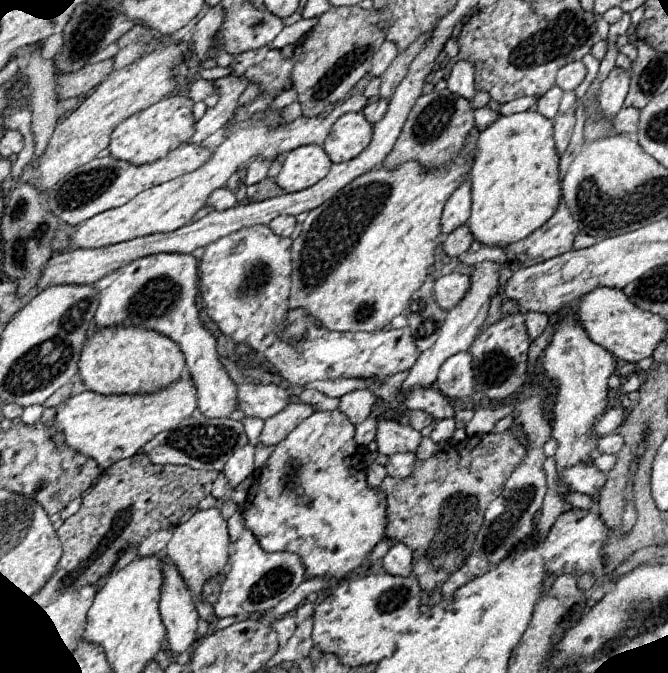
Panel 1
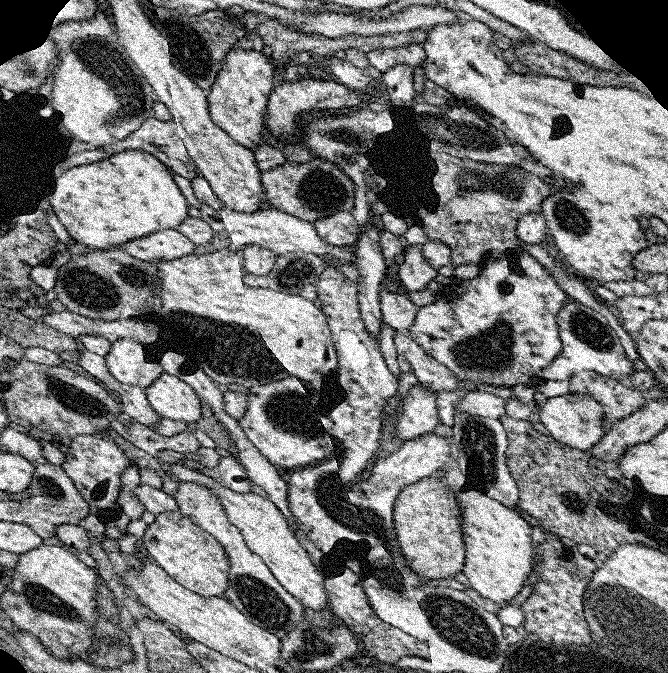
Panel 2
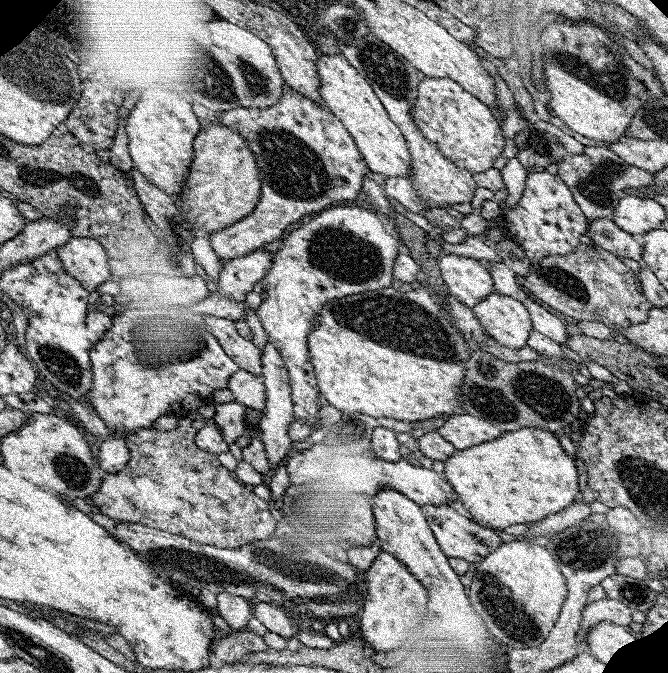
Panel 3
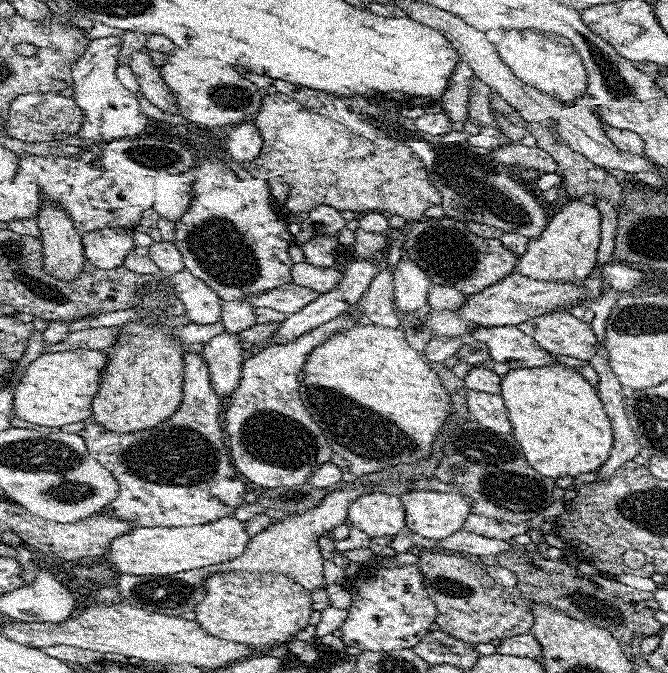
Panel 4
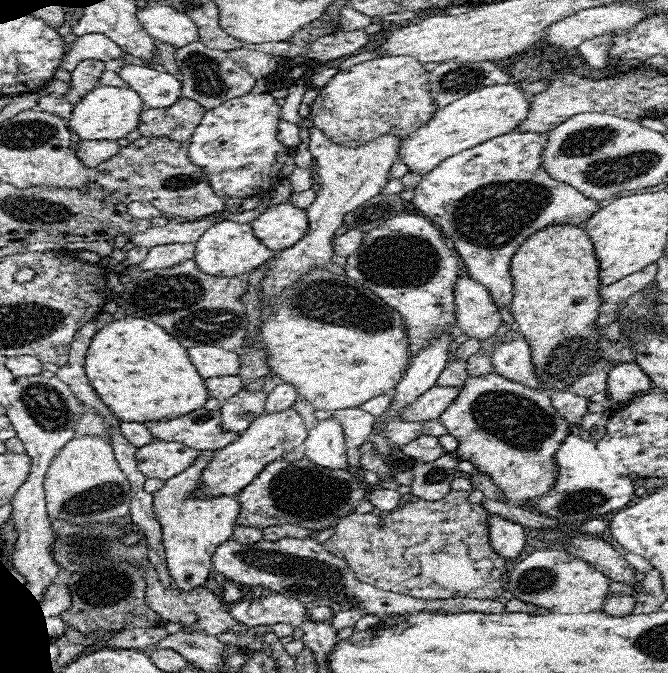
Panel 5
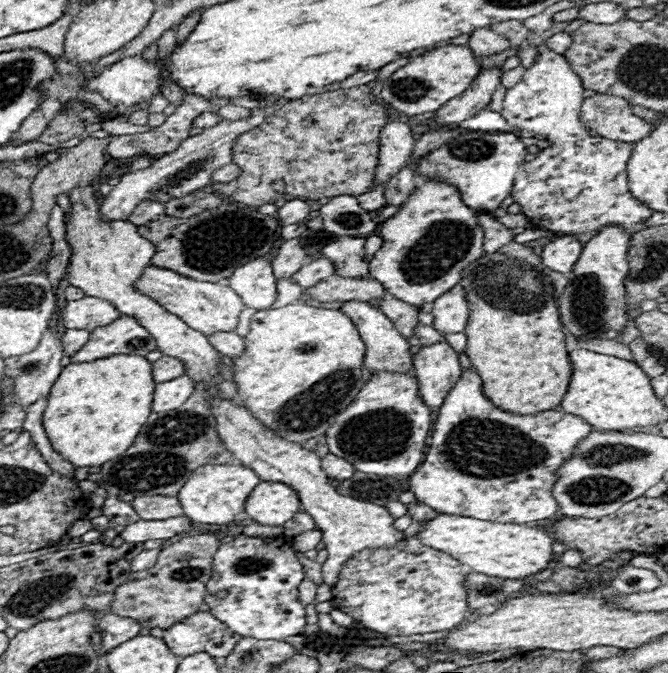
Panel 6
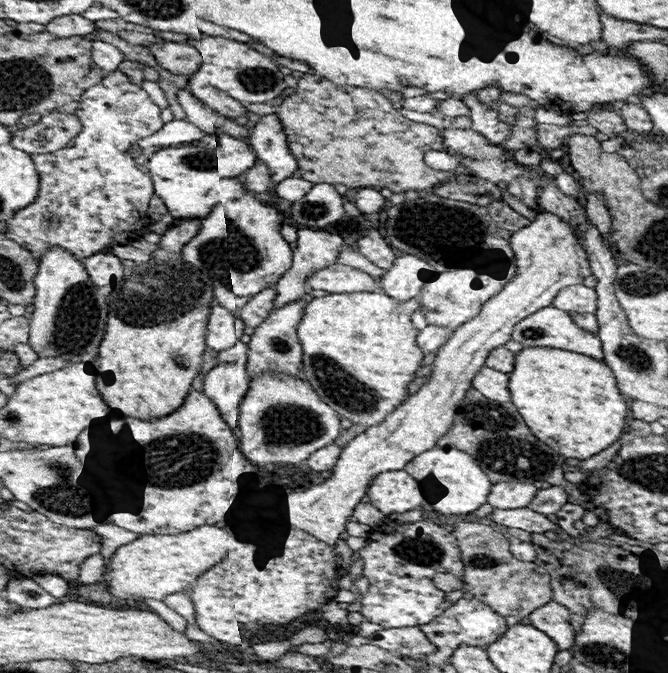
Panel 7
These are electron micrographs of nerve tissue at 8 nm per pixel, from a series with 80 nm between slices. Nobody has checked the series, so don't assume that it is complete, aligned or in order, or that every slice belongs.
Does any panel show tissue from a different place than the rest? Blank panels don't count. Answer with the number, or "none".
none

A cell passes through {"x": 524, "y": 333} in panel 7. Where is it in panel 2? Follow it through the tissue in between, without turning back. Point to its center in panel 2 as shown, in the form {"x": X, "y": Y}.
{"x": 278, "y": 232}

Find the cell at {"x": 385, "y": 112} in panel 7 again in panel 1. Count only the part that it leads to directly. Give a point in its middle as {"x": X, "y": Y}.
{"x": 438, "y": 510}

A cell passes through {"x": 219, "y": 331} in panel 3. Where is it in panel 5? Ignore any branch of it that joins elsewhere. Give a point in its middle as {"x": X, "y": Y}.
{"x": 427, "y": 405}

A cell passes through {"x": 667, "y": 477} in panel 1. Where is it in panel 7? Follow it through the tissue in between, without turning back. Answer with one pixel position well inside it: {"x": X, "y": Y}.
{"x": 561, "y": 10}

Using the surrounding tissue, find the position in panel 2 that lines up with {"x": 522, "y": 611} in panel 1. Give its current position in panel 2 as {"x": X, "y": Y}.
{"x": 544, "y": 90}

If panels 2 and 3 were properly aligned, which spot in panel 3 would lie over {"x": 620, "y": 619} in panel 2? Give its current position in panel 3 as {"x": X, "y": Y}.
{"x": 44, "y": 69}

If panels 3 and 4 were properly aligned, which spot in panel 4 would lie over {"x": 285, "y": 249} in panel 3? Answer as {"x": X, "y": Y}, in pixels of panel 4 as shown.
{"x": 235, "y": 399}

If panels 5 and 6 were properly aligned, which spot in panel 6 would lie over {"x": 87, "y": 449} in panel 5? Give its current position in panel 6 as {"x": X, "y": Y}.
{"x": 22, "y": 347}

